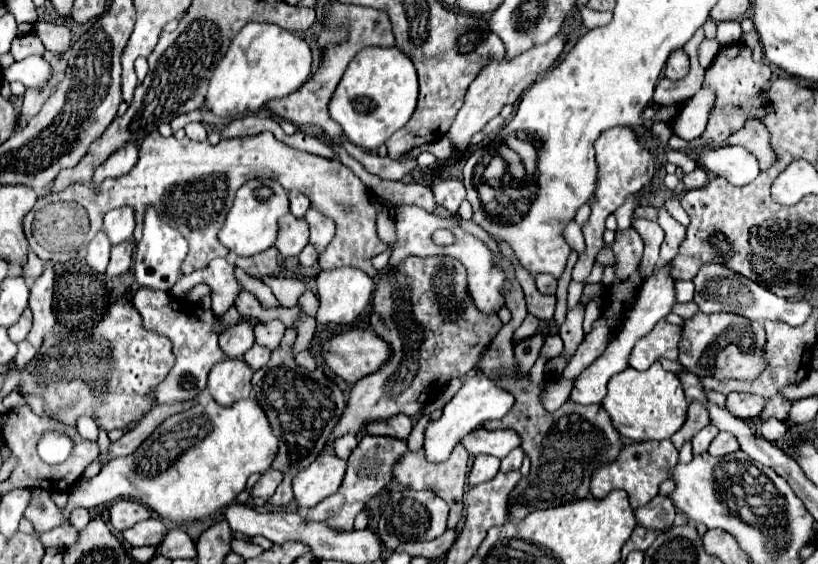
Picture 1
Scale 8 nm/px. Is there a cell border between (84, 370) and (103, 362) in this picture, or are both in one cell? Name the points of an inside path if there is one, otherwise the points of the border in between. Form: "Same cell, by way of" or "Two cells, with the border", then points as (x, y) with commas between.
Same cell, by way of (98, 374)

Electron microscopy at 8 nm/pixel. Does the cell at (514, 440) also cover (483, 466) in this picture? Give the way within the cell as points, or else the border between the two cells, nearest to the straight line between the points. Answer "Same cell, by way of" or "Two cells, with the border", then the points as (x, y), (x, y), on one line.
Two cells, with the border (472, 458), (481, 454), (486, 454), (497, 457), (501, 460)

